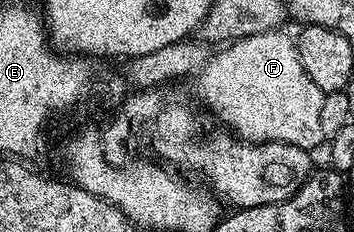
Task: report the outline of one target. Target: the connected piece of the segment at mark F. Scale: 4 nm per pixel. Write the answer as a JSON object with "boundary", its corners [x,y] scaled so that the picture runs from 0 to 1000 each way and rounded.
{"boundary":[[[808,134],[737,142],[681,159],[675,177],[653,177],[602,233],[593,267],[554,323],[559,401],[585,474],[667,591],[709,616],[746,608],[797,608],[805,625],[833,625],[867,651],[887,651],[915,608],[904,565],[904,444],[915,405],[881,341],[870,341],[870,306],[847,289],[847,237],[828,155]]]}

